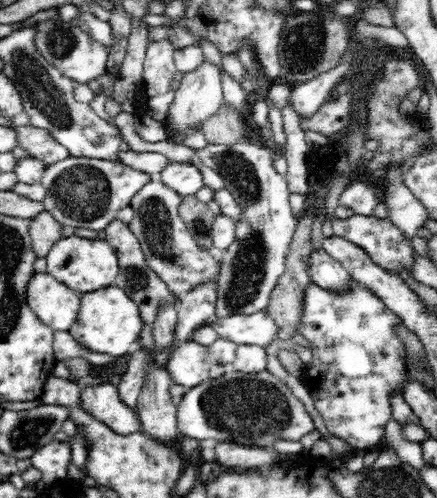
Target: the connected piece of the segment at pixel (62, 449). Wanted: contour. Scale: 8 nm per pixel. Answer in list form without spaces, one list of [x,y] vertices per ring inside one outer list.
[[[52,441],[33,452],[28,459],[31,466],[42,471],[42,479],[52,482],[62,478],[71,463],[71,446],[68,442]]]

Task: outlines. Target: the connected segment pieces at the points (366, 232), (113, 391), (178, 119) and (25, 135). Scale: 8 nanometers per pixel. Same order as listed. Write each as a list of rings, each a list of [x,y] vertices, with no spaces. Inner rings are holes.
[[[355,214],[346,219],[333,217],[332,230],[334,235],[344,237],[348,242],[365,249],[371,261],[382,270],[394,274],[399,274],[400,270],[404,270],[410,278],[414,278],[412,274],[414,274],[416,258],[419,255],[416,253],[414,245],[412,245],[412,239],[402,232],[402,229],[396,226],[392,220],[385,216],[364,216],[362,214]]]
[[[112,383],[82,387],[80,405],[98,422],[108,425],[118,436],[141,432],[137,410],[124,403],[117,387]]]
[[[205,64],[196,71],[184,74],[180,80],[180,88],[174,94],[174,100],[170,103],[168,114],[162,123],[166,130],[165,140],[170,144],[184,144],[178,141],[178,136],[184,136],[189,131],[201,129],[203,125],[223,106],[223,89],[221,74],[216,66]]]
[[[33,125],[13,128],[18,134],[18,146],[21,146],[32,157],[44,163],[56,164],[60,160],[73,157],[72,153],[60,144],[48,130],[35,128]]]

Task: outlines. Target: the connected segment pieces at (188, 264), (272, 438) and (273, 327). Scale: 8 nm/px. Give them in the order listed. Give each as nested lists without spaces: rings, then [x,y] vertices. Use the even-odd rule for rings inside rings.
[[[157,179],[146,184],[130,202],[136,216],[130,222],[130,230],[137,236],[141,249],[148,259],[148,266],[166,285],[168,292],[178,300],[196,286],[202,284],[217,284],[221,261],[216,260],[208,249],[198,245],[192,238],[185,222],[177,211],[182,197],[162,185]]]
[[[228,368],[218,378],[187,389],[178,404],[178,430],[196,441],[233,442],[250,448],[276,448],[276,440],[298,442],[314,430],[312,419],[292,388],[268,371],[244,372]]]
[[[268,311],[216,318],[210,324],[218,336],[239,345],[258,345],[266,348],[276,342],[278,336],[282,337],[281,329]]]

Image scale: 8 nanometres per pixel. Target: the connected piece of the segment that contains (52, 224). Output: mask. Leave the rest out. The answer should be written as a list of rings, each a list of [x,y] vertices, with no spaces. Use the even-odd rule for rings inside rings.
[[[48,211],[29,220],[28,232],[37,258],[46,258],[52,246],[62,238],[61,228],[61,222]]]

